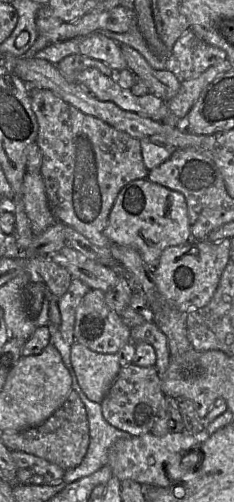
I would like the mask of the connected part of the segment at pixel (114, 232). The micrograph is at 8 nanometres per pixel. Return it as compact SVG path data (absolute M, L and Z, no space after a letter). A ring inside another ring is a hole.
M148 178L131 181L119 192L104 235L113 243L137 250L143 260L155 269L166 248L191 241L186 199L182 193L151 182Z

